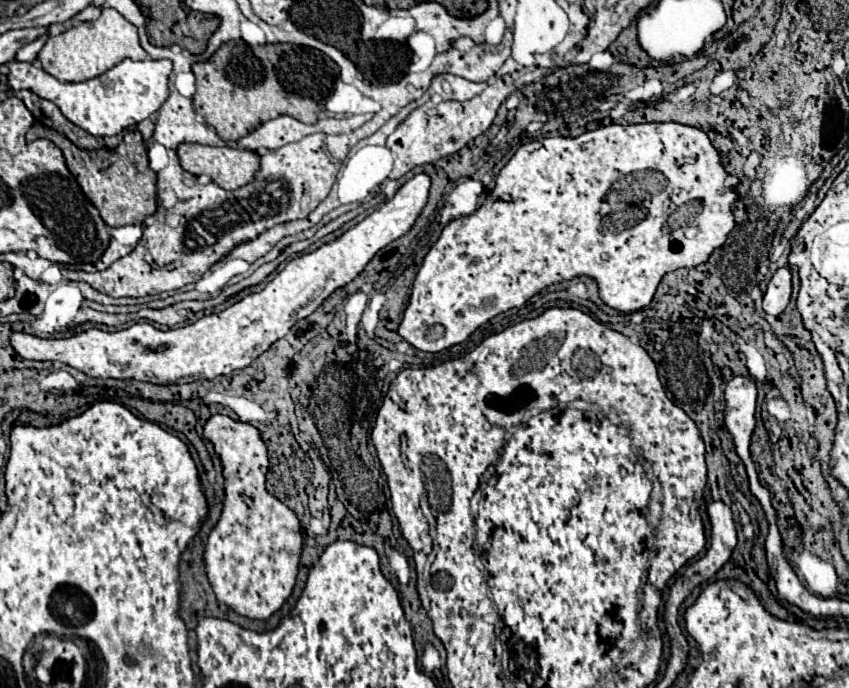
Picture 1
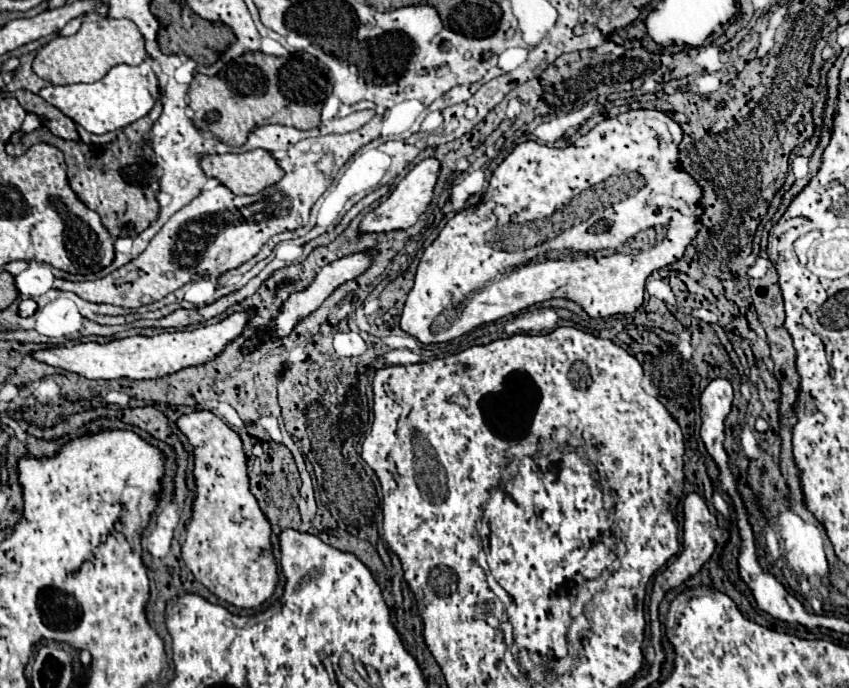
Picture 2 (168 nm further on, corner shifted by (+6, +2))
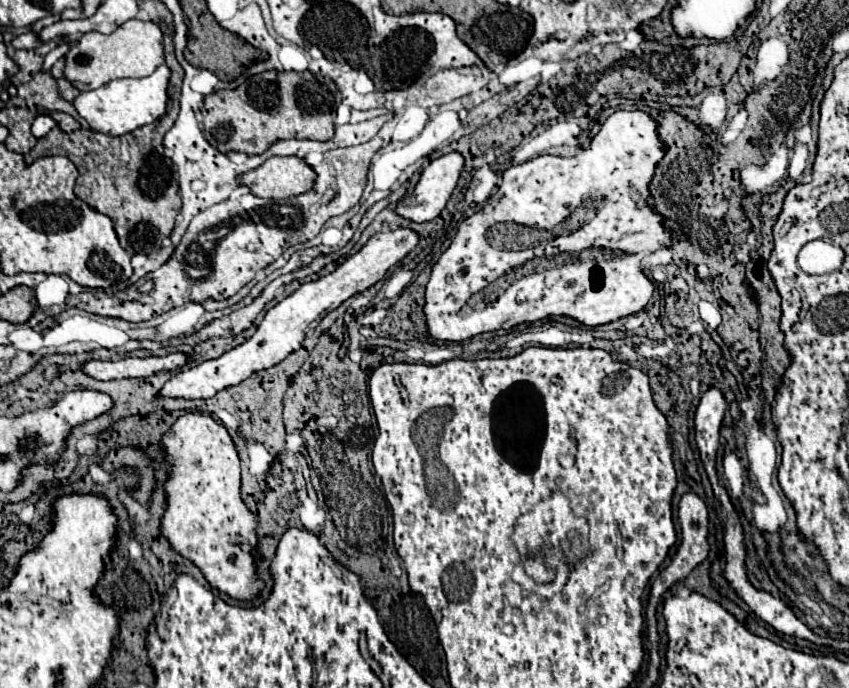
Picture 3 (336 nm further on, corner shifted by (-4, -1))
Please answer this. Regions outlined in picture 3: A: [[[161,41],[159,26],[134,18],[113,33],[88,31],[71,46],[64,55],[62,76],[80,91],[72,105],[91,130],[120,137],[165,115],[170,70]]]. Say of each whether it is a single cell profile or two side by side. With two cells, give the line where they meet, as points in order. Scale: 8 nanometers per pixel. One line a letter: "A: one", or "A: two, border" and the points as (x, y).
A: two, border (165, 64), (161, 64), (146, 76), (123, 77), (105, 82), (97, 88), (80, 92)

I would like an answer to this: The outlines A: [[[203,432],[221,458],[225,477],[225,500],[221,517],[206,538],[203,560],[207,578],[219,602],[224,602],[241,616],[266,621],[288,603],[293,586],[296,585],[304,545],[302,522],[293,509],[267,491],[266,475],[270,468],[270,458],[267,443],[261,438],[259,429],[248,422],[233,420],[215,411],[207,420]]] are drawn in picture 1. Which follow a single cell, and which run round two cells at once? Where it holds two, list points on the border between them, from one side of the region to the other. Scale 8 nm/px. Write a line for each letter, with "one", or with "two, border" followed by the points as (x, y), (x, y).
A: one

